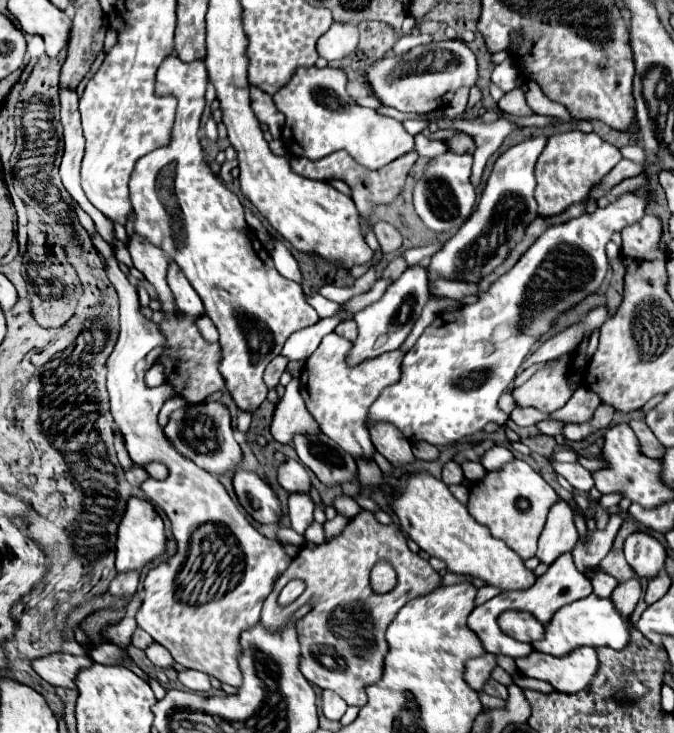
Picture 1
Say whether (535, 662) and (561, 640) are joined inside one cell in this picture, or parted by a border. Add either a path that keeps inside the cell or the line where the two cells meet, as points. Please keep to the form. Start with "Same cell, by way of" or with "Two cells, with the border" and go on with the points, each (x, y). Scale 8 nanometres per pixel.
Two cells, with the border (533, 650), (538, 650), (548, 655), (555, 655), (556, 657), (563, 657), (564, 655), (569, 655), (570, 651), (577, 650), (578, 647), (588, 647)

